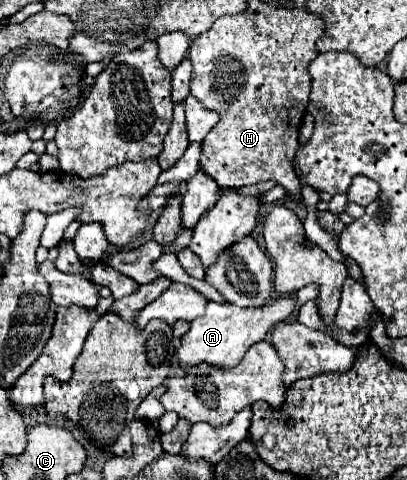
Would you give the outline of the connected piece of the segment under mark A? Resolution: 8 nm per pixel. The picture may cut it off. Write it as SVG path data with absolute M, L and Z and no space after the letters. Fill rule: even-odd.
M278 297L272 299L268 305L258 309L240 309L232 303L220 305L220 303L208 303L206 313L202 317L196 317L192 321L190 331L180 337L180 345L176 349L176 359L184 373L188 373L196 365L212 365L220 369L232 369L236 363L242 361L244 353L258 341L264 339L264 335L278 323L292 315L296 301L290 297Z

